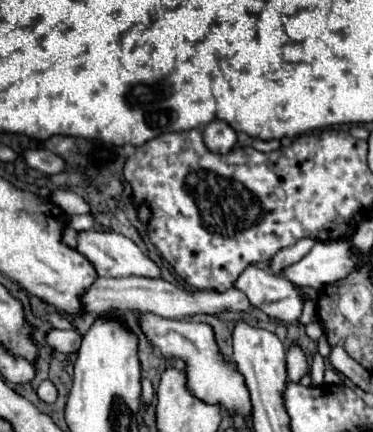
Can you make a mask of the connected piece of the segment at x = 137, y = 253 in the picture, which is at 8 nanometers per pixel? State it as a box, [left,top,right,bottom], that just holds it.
[76,229,160,279]

